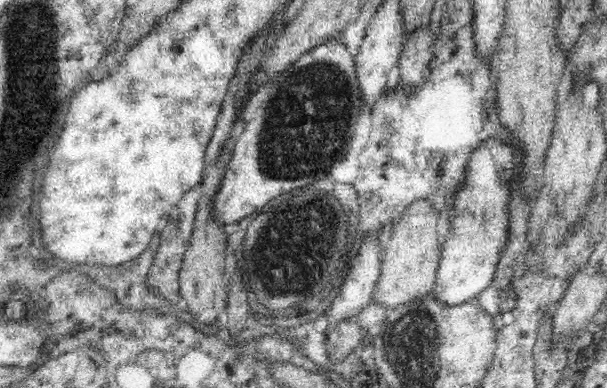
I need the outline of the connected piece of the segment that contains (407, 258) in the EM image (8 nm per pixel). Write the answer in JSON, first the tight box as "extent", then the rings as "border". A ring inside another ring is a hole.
{"extent":[372,199,440,311],"border":[[[415,199],[394,222],[391,237],[386,243],[385,259],[375,285],[372,302],[382,304],[388,311],[434,290],[436,272],[440,266],[437,245],[437,219],[431,199]]]}

